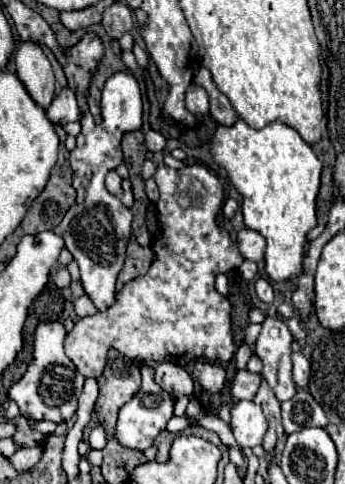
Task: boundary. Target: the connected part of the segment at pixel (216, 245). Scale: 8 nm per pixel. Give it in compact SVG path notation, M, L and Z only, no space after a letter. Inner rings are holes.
M160 165L154 173L154 181L160 189L160 199L156 203L160 233L152 241L154 261L150 269L146 271L146 275L126 283L116 293L114 305L110 305L106 311L98 311L92 317L76 321L74 329L66 335L66 355L72 359L72 363L84 377L98 379L102 375L110 349L116 349L136 361L150 359L156 363L176 361L180 355L186 353L190 353L194 359L204 357L208 361L218 361L220 365L226 365L234 357L236 345L230 329L230 303L214 289L216 275L232 271L230 265L236 261L234 257L238 253L238 247L230 239L228 231L218 227L216 223L216 215L222 207L224 189L216 175L202 165L188 165L180 171Z

